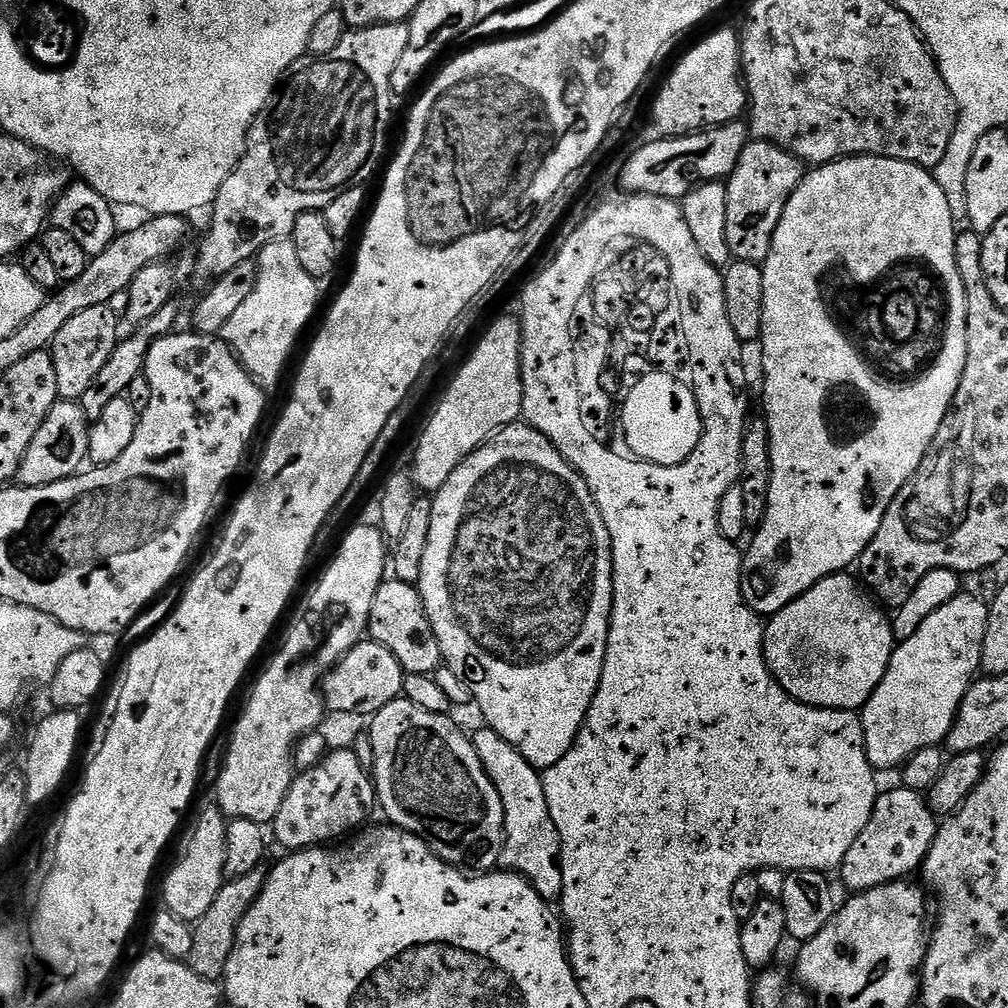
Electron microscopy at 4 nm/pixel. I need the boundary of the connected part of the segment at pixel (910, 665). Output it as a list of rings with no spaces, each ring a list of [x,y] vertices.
[[[961,594],[934,610],[910,638],[897,643],[878,690],[870,694],[860,716],[873,768],[899,769],[918,750],[947,741],[958,706],[981,671],[987,621],[988,604]]]

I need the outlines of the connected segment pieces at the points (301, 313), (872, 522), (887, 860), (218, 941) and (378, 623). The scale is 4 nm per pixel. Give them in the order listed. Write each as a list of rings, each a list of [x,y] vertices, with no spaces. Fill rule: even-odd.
[[[291,239],[275,240],[260,252],[254,290],[250,298],[238,306],[230,322],[226,322],[222,339],[231,346],[257,384],[265,389],[271,390],[279,382],[300,331],[311,322],[316,312],[320,287],[314,277],[302,270],[302,262],[298,262]]]
[[[850,156],[843,160],[835,160],[833,164],[822,164],[813,167],[805,175],[804,180],[786,202],[786,210],[782,210],[782,222],[778,222],[778,230],[774,230],[774,242],[770,246],[770,254],[762,265],[764,269],[764,309],[762,310],[762,334],[758,341],[760,352],[764,355],[764,412],[762,419],[768,424],[770,434],[770,494],[768,509],[764,521],[755,529],[756,537],[752,540],[748,552],[743,553],[744,565],[740,571],[740,589],[744,601],[750,605],[761,618],[771,618],[776,613],[794,602],[806,590],[810,590],[818,582],[828,576],[843,573],[857,563],[860,555],[870,546],[874,534],[878,534],[878,526],[882,526],[882,518],[894,502],[898,490],[906,486],[906,482],[918,470],[922,458],[926,458],[926,450],[930,450],[930,442],[934,442],[934,434],[938,434],[938,426],[942,426],[942,418],[946,418],[948,407],[952,404],[954,394],[958,390],[958,382],[962,382],[962,370],[966,366],[966,290],[962,286],[962,274],[958,274],[958,262],[954,258],[954,246],[958,235],[958,224],[951,217],[949,203],[942,192],[933,173],[926,168],[919,168],[910,162],[891,160],[881,156]],[[896,256],[928,256],[940,272],[944,272],[944,280],[948,280],[948,288],[952,288],[952,332],[948,332],[948,348],[944,348],[944,356],[940,356],[940,364],[936,364],[936,372],[928,376],[928,380],[920,380],[920,384],[912,384],[912,388],[888,388],[888,384],[876,384],[868,372],[864,372],[864,364],[856,360],[856,352],[840,340],[840,332],[828,324],[828,316],[824,316],[824,308],[816,301],[816,276],[820,276],[820,268],[837,258],[848,260],[848,268],[860,276],[860,280],[868,280],[876,276],[880,268],[888,268]]]
[[[903,786],[889,792],[881,791],[876,798],[874,814],[870,814],[870,822],[866,822],[866,830],[862,830],[854,846],[850,846],[846,858],[840,863],[838,876],[844,879],[849,888],[847,891],[852,894],[911,877],[911,872],[923,865],[937,827],[938,817],[921,793]]]
[[[260,870],[225,879],[224,885],[218,890],[218,898],[214,898],[210,910],[206,910],[204,917],[194,924],[194,950],[190,950],[186,961],[194,970],[194,974],[207,980],[223,981],[230,954],[236,949],[238,926],[252,903],[258,898],[258,894],[262,894],[265,879],[265,873]]]
[[[395,578],[384,579],[378,586],[378,594],[374,594],[374,606],[370,606],[367,635],[376,644],[386,646],[386,650],[398,658],[405,673],[432,674],[441,667],[438,638],[430,626],[417,585]]]

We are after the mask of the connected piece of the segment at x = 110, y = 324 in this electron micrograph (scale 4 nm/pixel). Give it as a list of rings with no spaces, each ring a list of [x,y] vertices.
[[[103,304],[90,306],[90,310],[82,310],[82,314],[74,314],[74,318],[70,318],[70,322],[58,330],[58,338],[54,338],[50,351],[58,378],[60,399],[78,402],[82,394],[86,394],[90,382],[94,382],[94,377],[100,373],[102,366],[106,366],[110,354],[114,354],[116,341],[122,336],[120,324],[122,325],[122,320],[118,313]]]

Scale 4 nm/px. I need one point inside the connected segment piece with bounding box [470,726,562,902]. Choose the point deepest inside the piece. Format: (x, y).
(531, 849)

